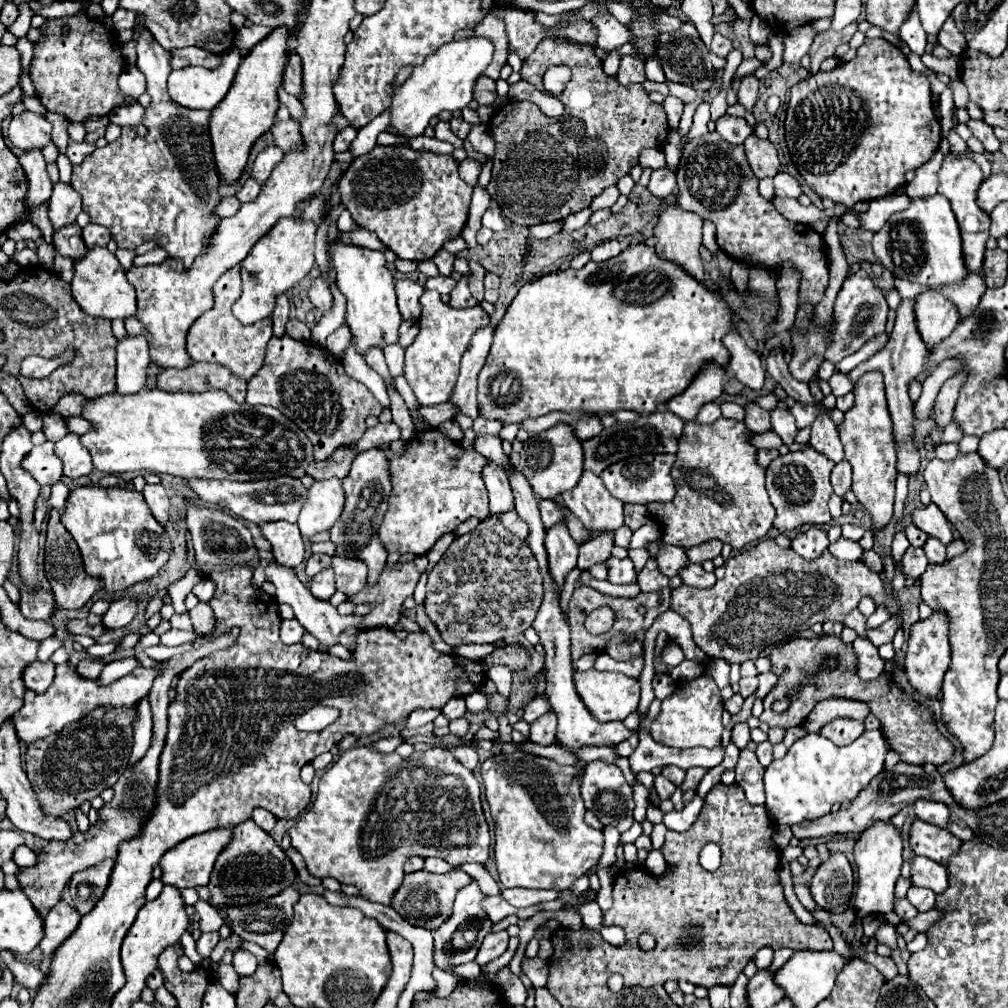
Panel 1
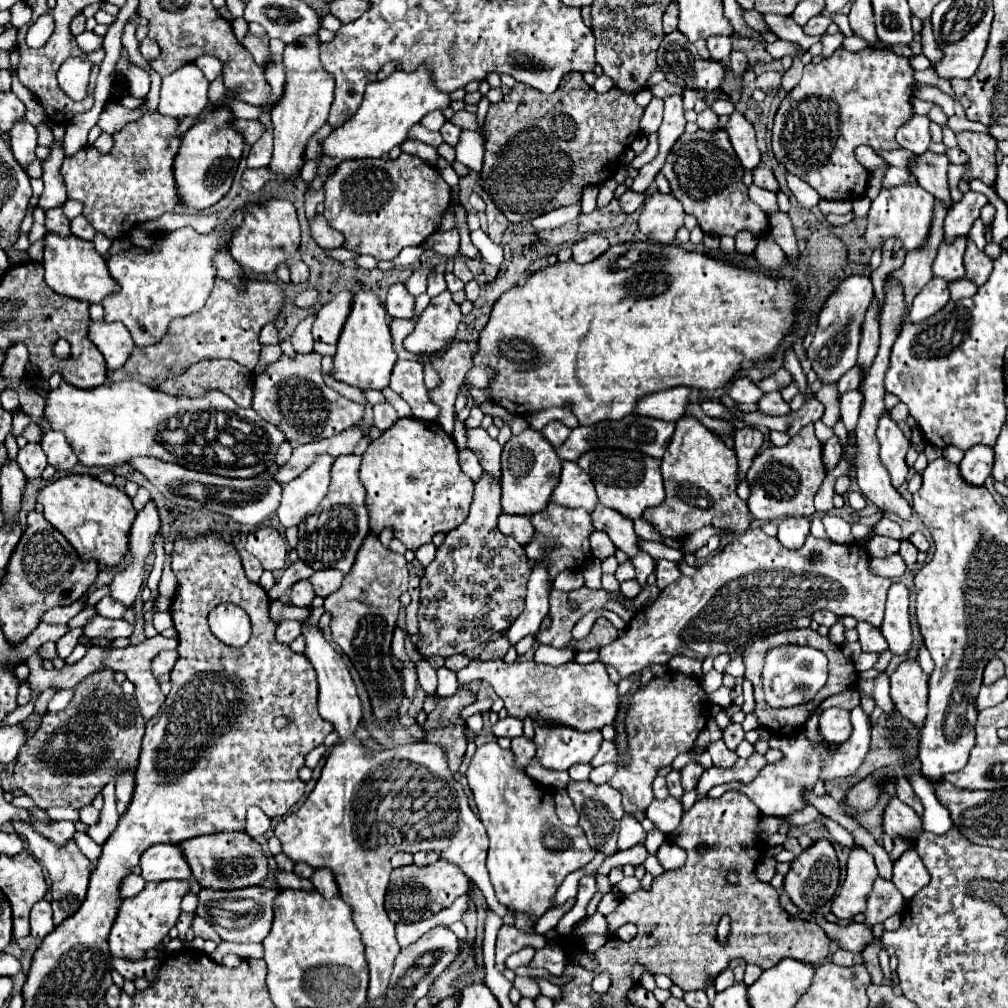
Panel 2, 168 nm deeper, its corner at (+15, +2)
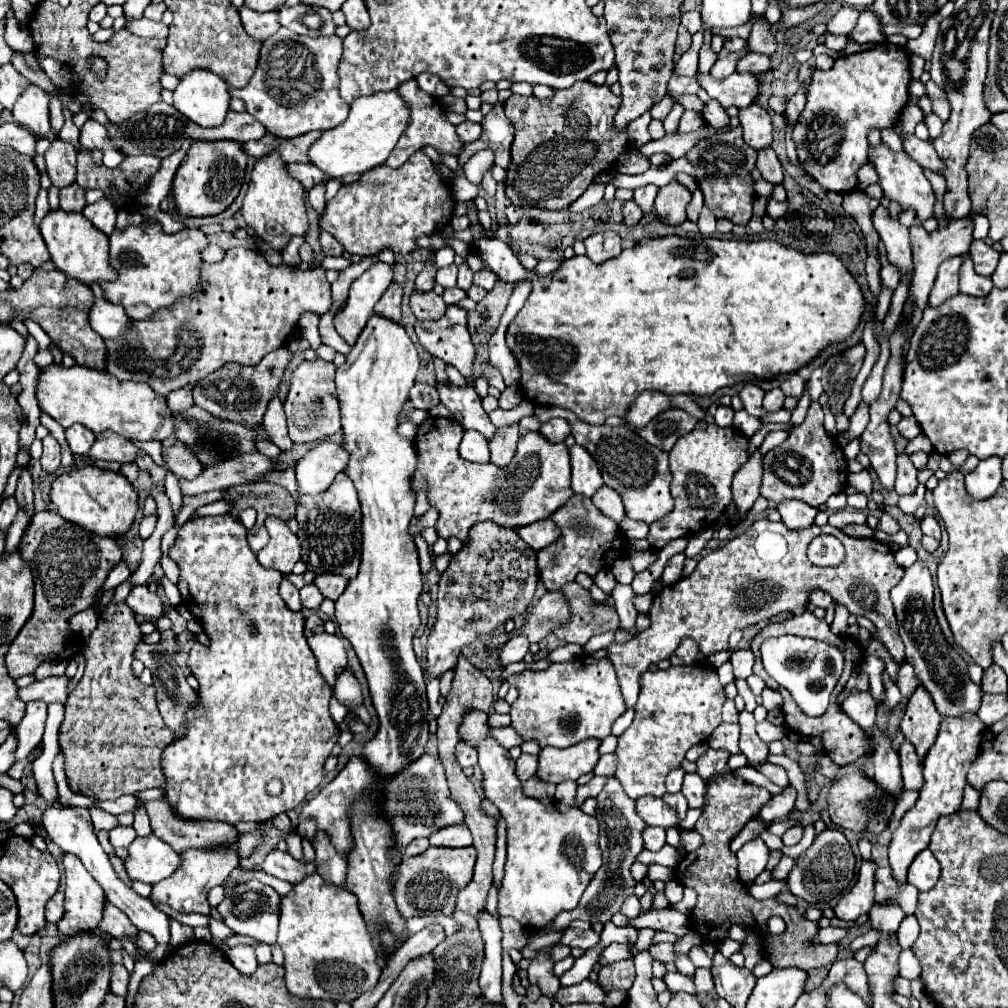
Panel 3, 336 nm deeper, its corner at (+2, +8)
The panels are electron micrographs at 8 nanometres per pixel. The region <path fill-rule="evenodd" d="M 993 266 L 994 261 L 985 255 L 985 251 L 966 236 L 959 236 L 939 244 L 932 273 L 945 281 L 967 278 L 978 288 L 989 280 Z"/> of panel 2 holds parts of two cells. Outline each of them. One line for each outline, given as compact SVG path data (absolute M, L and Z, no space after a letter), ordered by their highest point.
M966 236L955 237L954 240L944 240L940 243L932 264L933 275L945 281L964 279L964 254L967 243Z
M968 240L964 254L965 278L977 288L982 287L989 280L993 266L994 261L985 255L985 251Z

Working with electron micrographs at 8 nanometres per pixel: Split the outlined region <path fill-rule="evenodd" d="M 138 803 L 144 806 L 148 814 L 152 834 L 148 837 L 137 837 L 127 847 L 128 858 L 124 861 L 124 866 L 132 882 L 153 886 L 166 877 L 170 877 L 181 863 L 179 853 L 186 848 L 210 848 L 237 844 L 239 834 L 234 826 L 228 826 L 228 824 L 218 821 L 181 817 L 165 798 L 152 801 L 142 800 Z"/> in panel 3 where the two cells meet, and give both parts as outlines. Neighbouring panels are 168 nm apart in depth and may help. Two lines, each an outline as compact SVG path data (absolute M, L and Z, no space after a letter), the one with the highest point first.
M165 798L161 800L154 799L152 801L142 800L138 803L144 806L148 814L152 834L156 835L158 839L162 839L163 843L168 843L178 854L182 853L186 848L210 848L237 844L239 834L234 829L234 826L228 826L228 824L218 821L186 819L181 817Z
M153 834L148 837L137 837L127 848L128 858L124 861L124 866L132 882L146 883L150 886L156 885L166 877L173 875L181 863L180 854Z

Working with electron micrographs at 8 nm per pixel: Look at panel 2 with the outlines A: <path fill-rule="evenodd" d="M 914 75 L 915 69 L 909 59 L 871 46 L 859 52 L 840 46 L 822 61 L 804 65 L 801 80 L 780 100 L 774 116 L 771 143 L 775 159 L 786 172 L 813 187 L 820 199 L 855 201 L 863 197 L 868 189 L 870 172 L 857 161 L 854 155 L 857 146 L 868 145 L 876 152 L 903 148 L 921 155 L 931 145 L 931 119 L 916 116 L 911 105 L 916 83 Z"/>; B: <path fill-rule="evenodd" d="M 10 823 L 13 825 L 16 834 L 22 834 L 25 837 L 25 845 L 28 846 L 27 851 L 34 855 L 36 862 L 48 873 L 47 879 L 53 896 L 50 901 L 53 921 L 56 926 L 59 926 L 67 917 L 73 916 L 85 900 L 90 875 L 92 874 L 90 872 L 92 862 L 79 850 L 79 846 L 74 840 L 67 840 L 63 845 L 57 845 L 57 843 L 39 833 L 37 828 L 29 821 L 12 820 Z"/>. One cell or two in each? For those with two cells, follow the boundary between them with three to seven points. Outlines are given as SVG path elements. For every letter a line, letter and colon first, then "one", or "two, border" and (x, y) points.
A: two, border (915, 116), (907, 120), (895, 133), (896, 142), (900, 147)
B: one

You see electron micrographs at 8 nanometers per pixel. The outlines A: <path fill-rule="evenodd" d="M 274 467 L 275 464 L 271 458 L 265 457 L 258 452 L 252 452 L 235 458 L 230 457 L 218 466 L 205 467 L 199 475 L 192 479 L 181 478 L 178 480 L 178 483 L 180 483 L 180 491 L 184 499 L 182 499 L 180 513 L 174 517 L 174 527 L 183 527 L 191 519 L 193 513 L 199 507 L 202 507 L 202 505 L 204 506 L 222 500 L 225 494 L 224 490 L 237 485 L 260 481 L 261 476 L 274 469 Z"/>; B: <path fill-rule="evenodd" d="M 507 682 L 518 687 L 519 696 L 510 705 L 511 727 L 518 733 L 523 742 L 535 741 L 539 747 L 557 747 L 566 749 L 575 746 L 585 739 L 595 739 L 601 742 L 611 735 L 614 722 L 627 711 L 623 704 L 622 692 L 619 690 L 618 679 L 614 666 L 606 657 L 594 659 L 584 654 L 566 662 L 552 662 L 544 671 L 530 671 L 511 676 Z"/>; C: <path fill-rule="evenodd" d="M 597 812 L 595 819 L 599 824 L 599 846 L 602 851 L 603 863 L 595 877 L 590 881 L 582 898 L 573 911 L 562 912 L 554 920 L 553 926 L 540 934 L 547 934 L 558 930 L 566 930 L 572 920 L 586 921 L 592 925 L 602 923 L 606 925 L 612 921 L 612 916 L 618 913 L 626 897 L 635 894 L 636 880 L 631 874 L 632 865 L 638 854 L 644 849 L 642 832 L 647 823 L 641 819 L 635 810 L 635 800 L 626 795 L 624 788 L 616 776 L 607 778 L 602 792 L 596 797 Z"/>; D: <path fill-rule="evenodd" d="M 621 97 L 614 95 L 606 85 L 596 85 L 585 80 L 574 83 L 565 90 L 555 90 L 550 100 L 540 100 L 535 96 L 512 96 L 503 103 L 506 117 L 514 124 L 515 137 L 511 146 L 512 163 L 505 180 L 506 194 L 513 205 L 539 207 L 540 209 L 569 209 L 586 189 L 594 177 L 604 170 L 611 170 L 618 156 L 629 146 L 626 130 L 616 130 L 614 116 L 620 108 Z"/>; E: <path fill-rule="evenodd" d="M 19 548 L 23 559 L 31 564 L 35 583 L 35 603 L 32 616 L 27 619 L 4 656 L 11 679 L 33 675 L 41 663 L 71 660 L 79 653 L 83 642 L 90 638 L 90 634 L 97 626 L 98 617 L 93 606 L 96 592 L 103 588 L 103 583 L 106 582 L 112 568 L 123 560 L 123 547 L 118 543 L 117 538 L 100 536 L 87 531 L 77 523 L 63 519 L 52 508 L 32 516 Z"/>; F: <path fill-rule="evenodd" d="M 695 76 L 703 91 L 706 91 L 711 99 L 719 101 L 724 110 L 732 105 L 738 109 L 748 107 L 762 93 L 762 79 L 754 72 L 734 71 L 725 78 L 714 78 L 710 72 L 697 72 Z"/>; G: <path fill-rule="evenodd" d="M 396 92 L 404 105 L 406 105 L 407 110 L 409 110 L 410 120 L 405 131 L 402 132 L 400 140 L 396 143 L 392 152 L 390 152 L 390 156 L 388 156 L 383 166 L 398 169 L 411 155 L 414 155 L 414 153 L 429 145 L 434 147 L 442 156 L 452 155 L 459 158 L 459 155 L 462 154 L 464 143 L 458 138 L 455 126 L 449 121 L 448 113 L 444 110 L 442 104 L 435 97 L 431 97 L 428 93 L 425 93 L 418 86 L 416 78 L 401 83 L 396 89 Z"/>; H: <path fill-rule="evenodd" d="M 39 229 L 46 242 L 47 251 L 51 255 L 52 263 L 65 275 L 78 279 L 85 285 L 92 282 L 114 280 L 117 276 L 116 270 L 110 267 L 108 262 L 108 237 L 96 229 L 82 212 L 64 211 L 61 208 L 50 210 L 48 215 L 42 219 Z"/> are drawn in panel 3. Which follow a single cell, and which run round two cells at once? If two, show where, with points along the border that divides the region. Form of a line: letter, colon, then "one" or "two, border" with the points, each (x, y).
A: two, border (223, 490), (215, 489), (200, 494), (184, 496)
B: one
C: one
D: one
E: two, border (92, 606), (77, 612), (68, 621), (68, 625), (73, 631), (84, 640)
F: one
G: one
H: one

